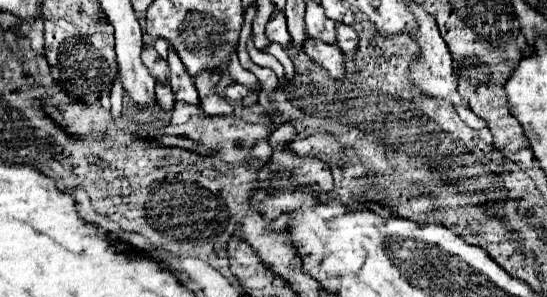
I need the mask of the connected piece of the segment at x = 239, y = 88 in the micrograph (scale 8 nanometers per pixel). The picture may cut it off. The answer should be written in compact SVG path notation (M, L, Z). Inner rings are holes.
M232 84L232 86L226 88L226 98L228 98L228 100L242 100L242 98L246 98L250 92L252 92L252 90L248 90L248 88L242 86L242 84Z

